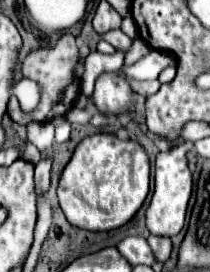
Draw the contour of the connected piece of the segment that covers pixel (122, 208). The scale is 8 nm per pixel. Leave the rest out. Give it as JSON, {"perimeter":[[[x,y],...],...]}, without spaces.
{"perimeter":[[[90,135],[78,143],[70,163],[64,167],[60,185],[58,185],[58,199],[66,219],[80,229],[88,231],[112,231],[126,225],[136,211],[142,207],[150,185],[150,163],[144,149],[136,141],[120,141],[116,135]]]}

